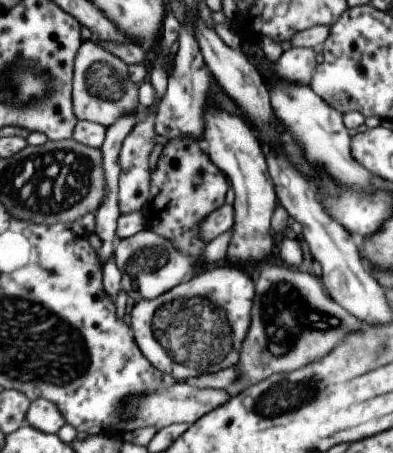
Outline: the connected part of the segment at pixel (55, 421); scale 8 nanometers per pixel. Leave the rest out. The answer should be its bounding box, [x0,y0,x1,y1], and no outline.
[25,397,64,433]

